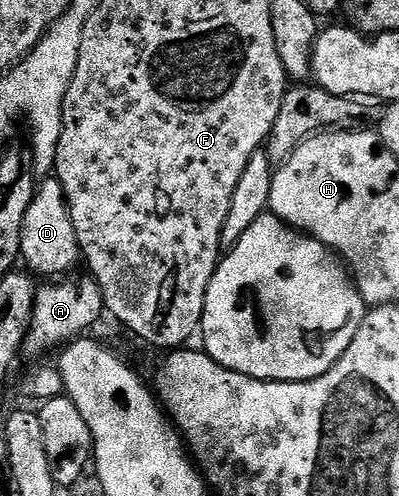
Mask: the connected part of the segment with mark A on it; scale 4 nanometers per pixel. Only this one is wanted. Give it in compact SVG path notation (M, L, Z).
M74 277L65 278L65 283L48 281L45 282L48 283L45 287L37 286L32 320L28 325L28 335L24 338L25 352L29 351L32 355L40 355L43 351L55 352L61 345L67 345L91 332L88 330L99 321L100 315L105 314L102 289L96 284L96 280L91 277L72 278Z

